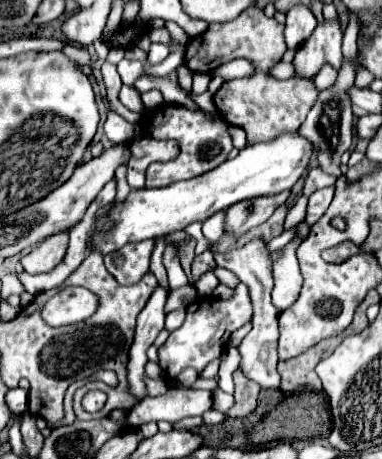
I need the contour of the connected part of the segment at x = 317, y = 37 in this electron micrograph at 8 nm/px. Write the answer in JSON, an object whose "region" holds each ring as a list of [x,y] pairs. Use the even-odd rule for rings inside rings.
{"region":[[[325,21],[317,25],[305,47],[301,47],[295,53],[293,59],[295,75],[313,79],[325,63],[331,65],[333,69],[341,69],[341,61],[343,61],[341,37],[343,31],[337,21]]]}

